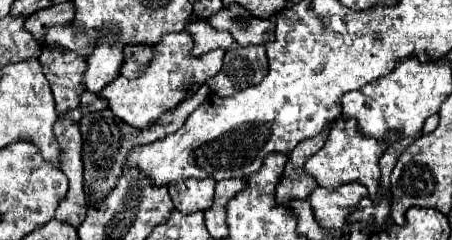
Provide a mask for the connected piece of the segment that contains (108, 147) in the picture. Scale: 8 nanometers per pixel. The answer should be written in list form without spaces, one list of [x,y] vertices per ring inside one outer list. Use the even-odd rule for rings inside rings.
[[[201,85],[199,91],[185,99],[183,103],[179,103],[179,107],[175,107],[173,111],[169,111],[167,115],[163,115],[155,127],[149,127],[149,129],[135,129],[127,123],[119,123],[119,117],[113,115],[111,109],[103,109],[103,111],[97,111],[97,113],[89,113],[83,121],[81,121],[81,135],[83,135],[83,163],[85,163],[85,181],[93,187],[95,195],[91,195],[93,201],[101,201],[109,195],[109,191],[117,185],[119,181],[119,173],[121,173],[121,165],[123,165],[123,159],[125,155],[129,153],[129,149],[133,145],[139,145],[139,143],[151,143],[151,141],[157,141],[169,133],[175,133],[179,127],[183,127],[183,121],[187,119],[187,115],[191,115],[191,111],[195,111],[207,97],[209,97],[211,89],[207,85]]]

